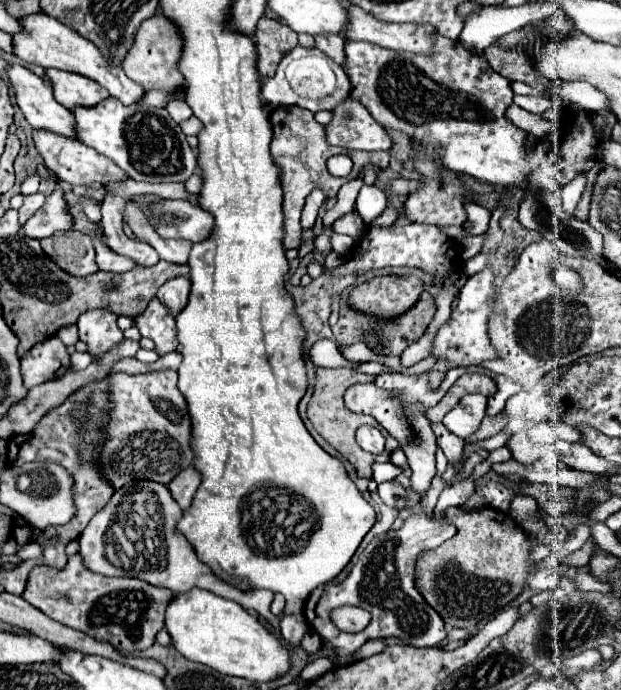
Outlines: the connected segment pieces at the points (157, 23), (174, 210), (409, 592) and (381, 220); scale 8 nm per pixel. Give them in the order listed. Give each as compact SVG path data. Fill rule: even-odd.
M154 14L152 18L142 22L136 40L128 52L128 58L122 62L122 70L144 90L152 90L152 88L160 88L164 92L176 92L178 88L182 90L184 76L178 70L182 48L184 42L178 26L170 18L164 18L164 14Z
M160 200L150 206L152 222L162 238L204 242L214 232L214 218L186 200Z
M414 514L410 516L400 530L394 532L394 536L380 534L372 540L372 544L366 546L366 550L360 554L360 560L348 574L348 578L342 584L328 584L322 592L322 596L316 600L314 614L316 618L306 618L310 626L320 634L324 646L336 648L336 656L346 656L356 652L364 642L372 638L398 638L408 646L424 648L424 646L436 646L442 638L446 638L446 628L438 612L424 600L424 596L416 588L416 562L418 556L426 550L434 550L438 544L454 536L454 526L446 524L444 520L436 522L432 520L432 514ZM340 606L358 606L372 614L370 624L358 632L334 632L334 624L330 618L330 612Z
M386 208L386 210L372 222L372 226L390 226L396 218L398 218L398 212L396 212L394 208Z

